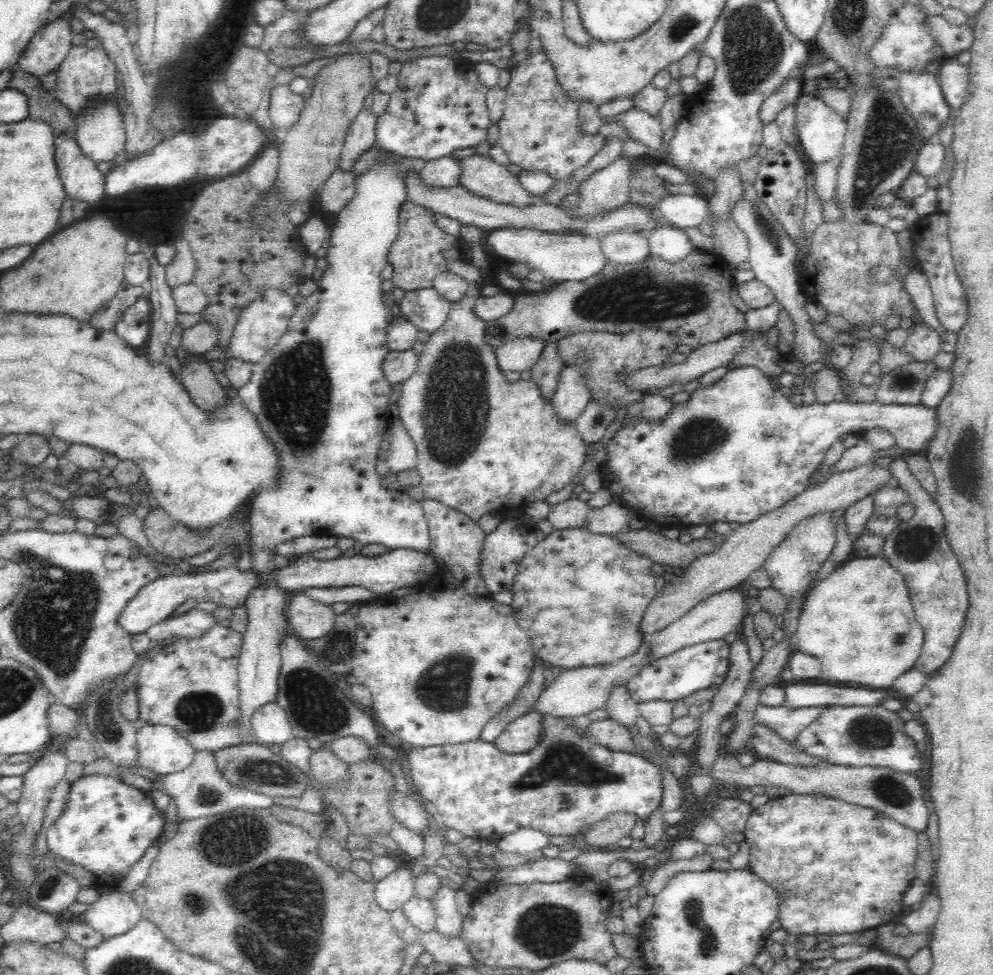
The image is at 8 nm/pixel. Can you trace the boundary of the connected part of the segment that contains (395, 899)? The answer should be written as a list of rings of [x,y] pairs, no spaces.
[[[400,854],[399,866],[391,874],[375,883],[375,899],[378,907],[392,912],[414,896],[415,882],[410,871],[411,860]]]

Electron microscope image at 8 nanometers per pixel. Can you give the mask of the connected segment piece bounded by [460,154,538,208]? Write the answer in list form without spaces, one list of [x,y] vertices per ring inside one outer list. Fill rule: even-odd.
[[[487,155],[463,158],[461,167],[461,185],[478,197],[517,208],[528,208],[538,202],[520,185],[516,174]]]

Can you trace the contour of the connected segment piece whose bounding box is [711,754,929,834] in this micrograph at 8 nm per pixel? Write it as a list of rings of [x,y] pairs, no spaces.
[[[721,754],[711,768],[711,775],[719,782],[730,782],[742,788],[776,786],[796,795],[820,795],[836,798],[862,807],[873,808],[890,816],[892,820],[914,830],[917,834],[927,830],[929,815],[920,780],[910,772],[896,772],[882,766],[848,766],[819,760],[817,766],[788,765],[770,759],[758,759],[751,766],[742,767],[735,756]]]

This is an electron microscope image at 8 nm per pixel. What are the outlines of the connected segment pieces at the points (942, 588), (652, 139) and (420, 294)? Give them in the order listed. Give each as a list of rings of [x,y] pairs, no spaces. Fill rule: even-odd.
[[[904,456],[892,458],[888,471],[894,483],[905,490],[909,502],[915,506],[915,513],[911,519],[901,521],[885,538],[883,556],[904,577],[905,585],[914,602],[916,620],[926,632],[924,648],[914,669],[928,675],[938,670],[938,667],[950,658],[952,648],[962,634],[969,607],[966,575],[962,572],[957,556],[949,545],[941,508],[914,479]]]
[[[632,107],[614,116],[615,122],[627,133],[628,139],[641,142],[654,150],[659,162],[668,160],[668,144],[662,140],[662,126],[659,117]]]
[[[434,288],[406,291],[398,302],[401,315],[419,331],[433,333],[448,318],[451,302]]]

